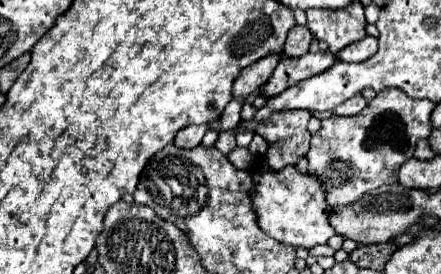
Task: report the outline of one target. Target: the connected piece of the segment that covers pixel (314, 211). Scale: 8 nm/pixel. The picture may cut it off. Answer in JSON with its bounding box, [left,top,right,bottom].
[251,166,335,250]

